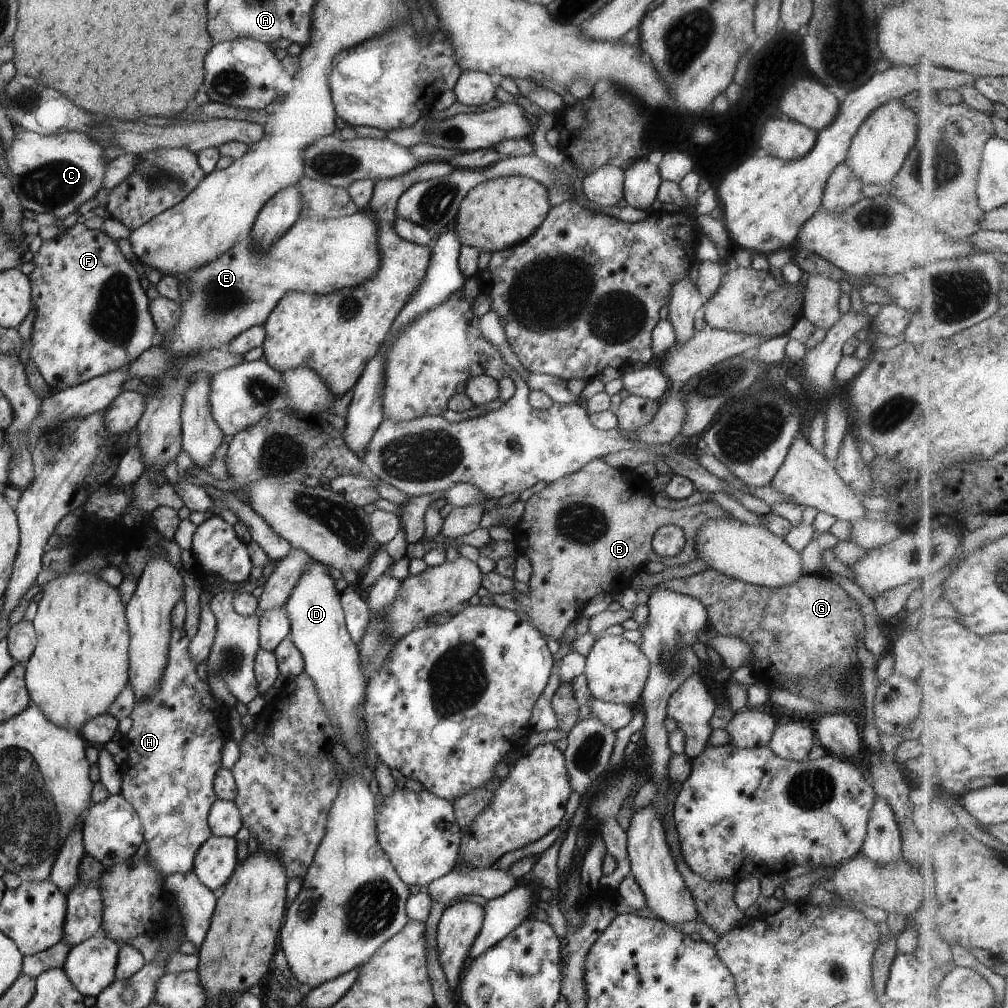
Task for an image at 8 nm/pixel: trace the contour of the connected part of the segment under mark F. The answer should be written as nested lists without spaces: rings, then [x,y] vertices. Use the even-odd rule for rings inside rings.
[[[75,223],[70,227],[66,227],[64,232],[57,234],[55,238],[43,240],[43,242],[41,241],[37,254],[33,255],[30,262],[31,266],[33,266],[33,270],[31,270],[31,274],[28,275],[28,280],[31,282],[31,293],[35,312],[32,321],[32,347],[29,348],[29,360],[35,363],[40,376],[46,382],[50,392],[54,393],[64,388],[77,386],[90,378],[101,376],[101,374],[107,374],[107,372],[111,372],[111,370],[117,370],[117,368],[127,366],[130,362],[133,362],[141,352],[153,345],[152,336],[154,335],[155,325],[151,314],[149,314],[150,294],[146,293],[139,285],[139,279],[133,269],[131,261],[123,257],[121,250],[119,250],[117,246],[117,242],[110,236],[107,236],[103,231],[90,229],[86,227],[84,223]]]

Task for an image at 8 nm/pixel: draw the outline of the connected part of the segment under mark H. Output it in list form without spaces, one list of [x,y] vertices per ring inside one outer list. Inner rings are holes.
[[[172,628],[169,637],[169,650],[167,651],[167,666],[163,668],[163,674],[161,674],[161,680],[159,680],[159,688],[157,688],[155,692],[151,692],[145,700],[137,700],[137,702],[133,703],[132,710],[128,715],[131,717],[131,728],[129,728],[129,732],[124,734],[118,741],[121,748],[124,748],[127,752],[127,756],[120,766],[121,784],[118,794],[127,800],[137,813],[141,823],[143,842],[145,842],[145,846],[147,846],[146,855],[144,856],[145,862],[147,862],[155,872],[159,872],[162,878],[177,872],[179,872],[179,874],[185,874],[185,872],[192,870],[192,862],[197,849],[209,838],[210,830],[209,826],[207,826],[207,814],[216,799],[211,786],[213,786],[215,772],[217,772],[221,766],[219,762],[219,760],[221,760],[221,748],[223,748],[223,744],[230,739],[230,725],[228,722],[230,708],[225,706],[219,699],[213,697],[200,667],[193,664],[189,652],[187,652],[187,646],[189,646],[189,637],[183,634],[183,629]]]

